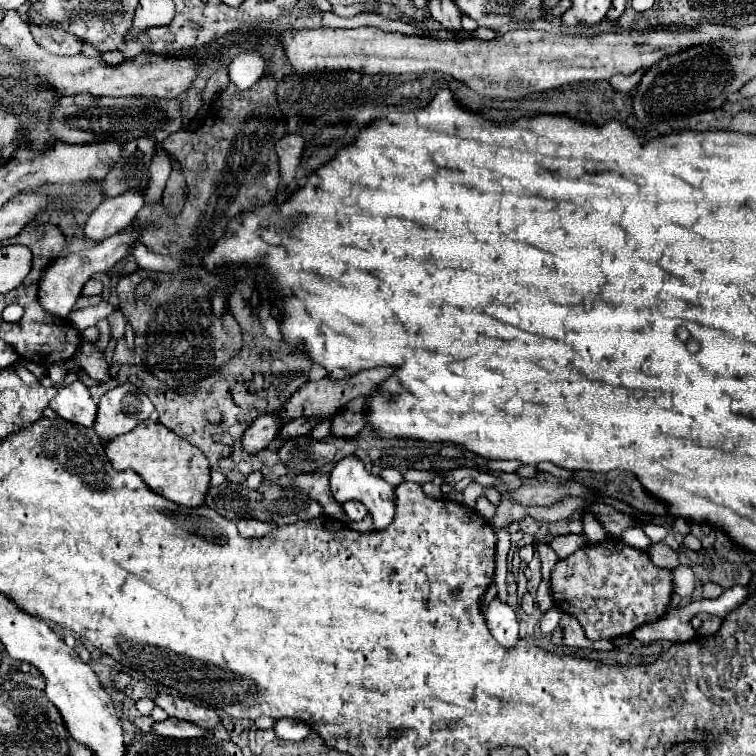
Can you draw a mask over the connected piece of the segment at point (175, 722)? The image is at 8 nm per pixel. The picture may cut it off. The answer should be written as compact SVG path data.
M168 718L164 722L156 722L152 732L166 736L166 738L198 738L198 736L206 734L206 728L200 728L200 726L186 722L186 720Z

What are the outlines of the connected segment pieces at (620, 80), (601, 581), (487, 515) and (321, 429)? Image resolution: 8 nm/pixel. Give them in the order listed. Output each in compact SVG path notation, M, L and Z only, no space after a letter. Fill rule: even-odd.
M644 72L632 74L632 76L612 76L612 78L610 78L610 86L612 86L616 92L630 92L630 90L636 86L636 82L640 82L642 74L644 74Z
M606 538L602 544L576 550L570 556L574 560L574 578L558 578L558 586L562 588L558 588L560 594L554 594L554 606L574 616L590 640L628 636L638 626L660 620L668 612L674 594L672 570L654 566L648 552L614 540Z
M478 498L478 504L476 504L476 512L488 522L492 516L494 516L494 512L496 512L496 506L494 504L490 504L486 498Z
M324 420L322 424L318 424L314 430L312 430L312 436L316 440L330 440L332 438L332 422L330 420Z

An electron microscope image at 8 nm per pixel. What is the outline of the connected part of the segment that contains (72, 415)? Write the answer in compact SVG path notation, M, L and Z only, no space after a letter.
M76 380L70 386L60 388L56 398L52 400L50 408L60 418L80 424L80 426L86 426L86 428L92 428L96 412L98 412L96 400L90 396L88 386L82 380Z

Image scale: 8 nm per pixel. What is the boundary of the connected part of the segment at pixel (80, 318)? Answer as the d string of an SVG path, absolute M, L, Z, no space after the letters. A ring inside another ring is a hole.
M102 302L102 308L82 308L82 310L74 310L68 314L68 322L78 330L78 334L82 334L86 328L96 326L96 322L100 318L108 318L114 312L114 308L108 302Z

